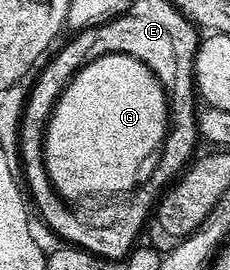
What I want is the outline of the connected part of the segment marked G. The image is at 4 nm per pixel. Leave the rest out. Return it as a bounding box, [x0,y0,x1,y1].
[44,53,168,199]

